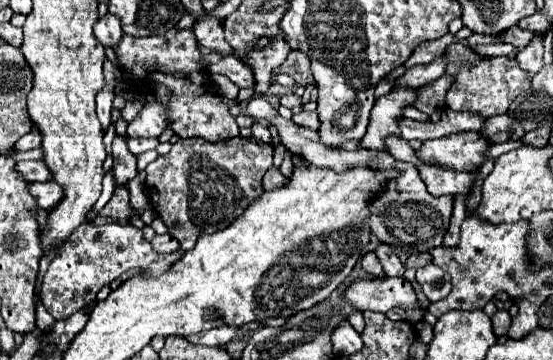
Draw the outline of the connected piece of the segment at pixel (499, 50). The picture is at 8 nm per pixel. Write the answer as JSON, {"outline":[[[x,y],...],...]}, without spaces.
{"outline":[[[482,45],[482,47],[472,47],[480,57],[496,57],[496,55],[516,55],[518,47],[514,45]]]}

